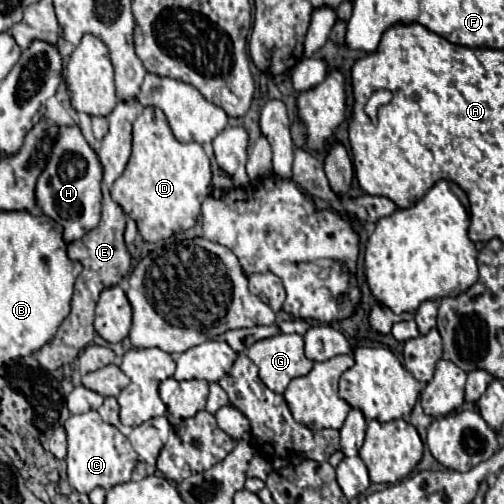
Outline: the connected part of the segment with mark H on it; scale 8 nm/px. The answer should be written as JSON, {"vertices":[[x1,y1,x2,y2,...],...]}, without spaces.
{"vertices":[[62,126,46,168,42,170,36,182,36,202,44,216,52,218,64,228,66,244,80,240,90,228,98,226,100,210,102,210,102,164,98,154,90,148,88,140,80,132,78,126]]}

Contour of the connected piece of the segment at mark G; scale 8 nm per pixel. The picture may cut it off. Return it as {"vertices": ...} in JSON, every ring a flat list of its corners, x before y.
{"vertices":[[278,334,252,344,246,356,260,368,262,382,284,394,294,378,306,376,314,366,304,354,304,340,298,334]]}

